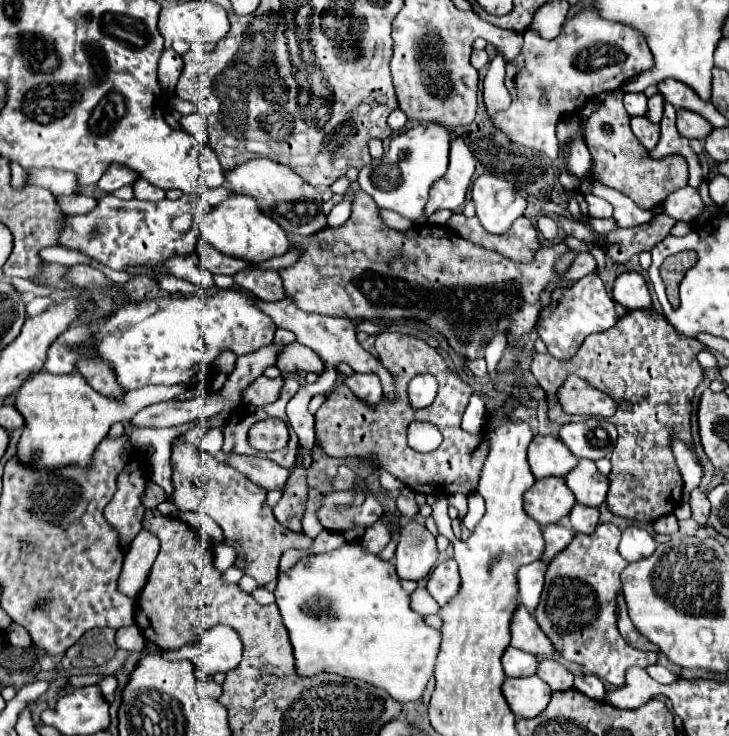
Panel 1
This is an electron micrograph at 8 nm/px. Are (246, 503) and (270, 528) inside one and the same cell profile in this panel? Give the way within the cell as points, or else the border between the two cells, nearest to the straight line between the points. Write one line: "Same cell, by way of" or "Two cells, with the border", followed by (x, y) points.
Same cell, by way of (267, 528)

